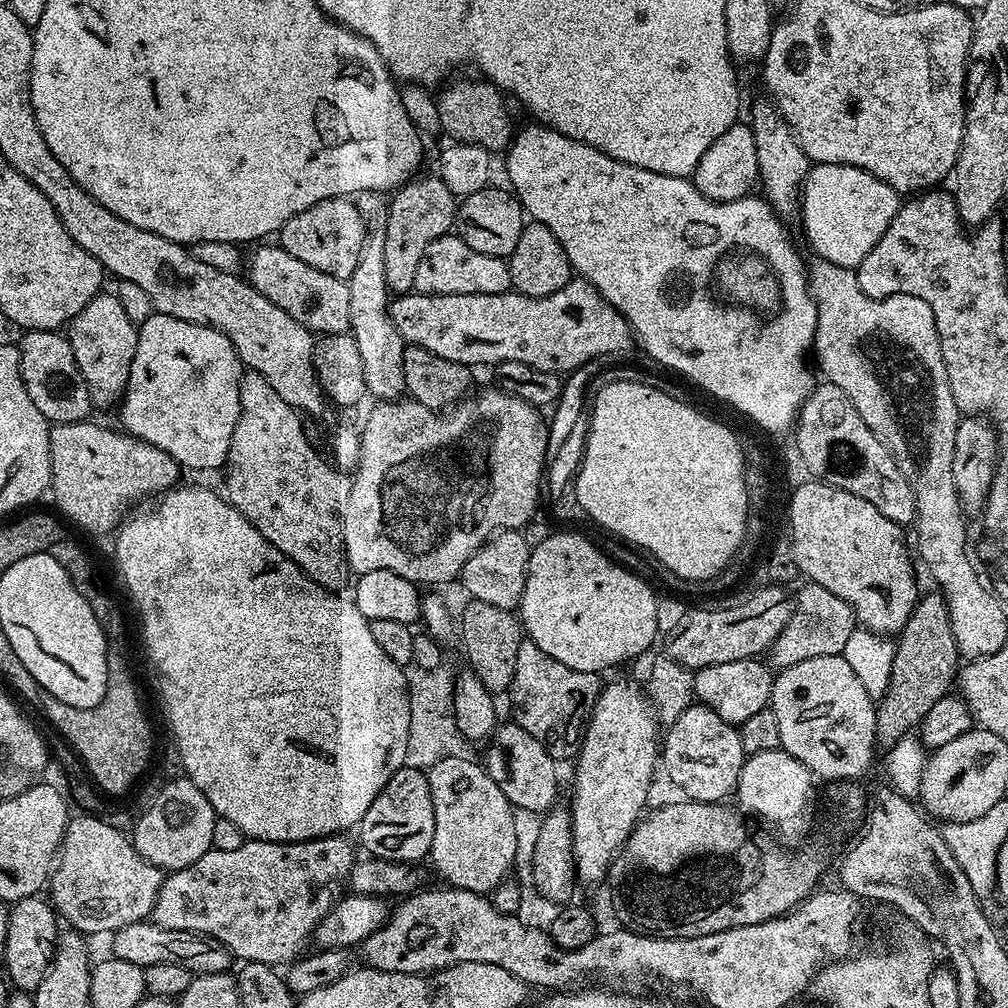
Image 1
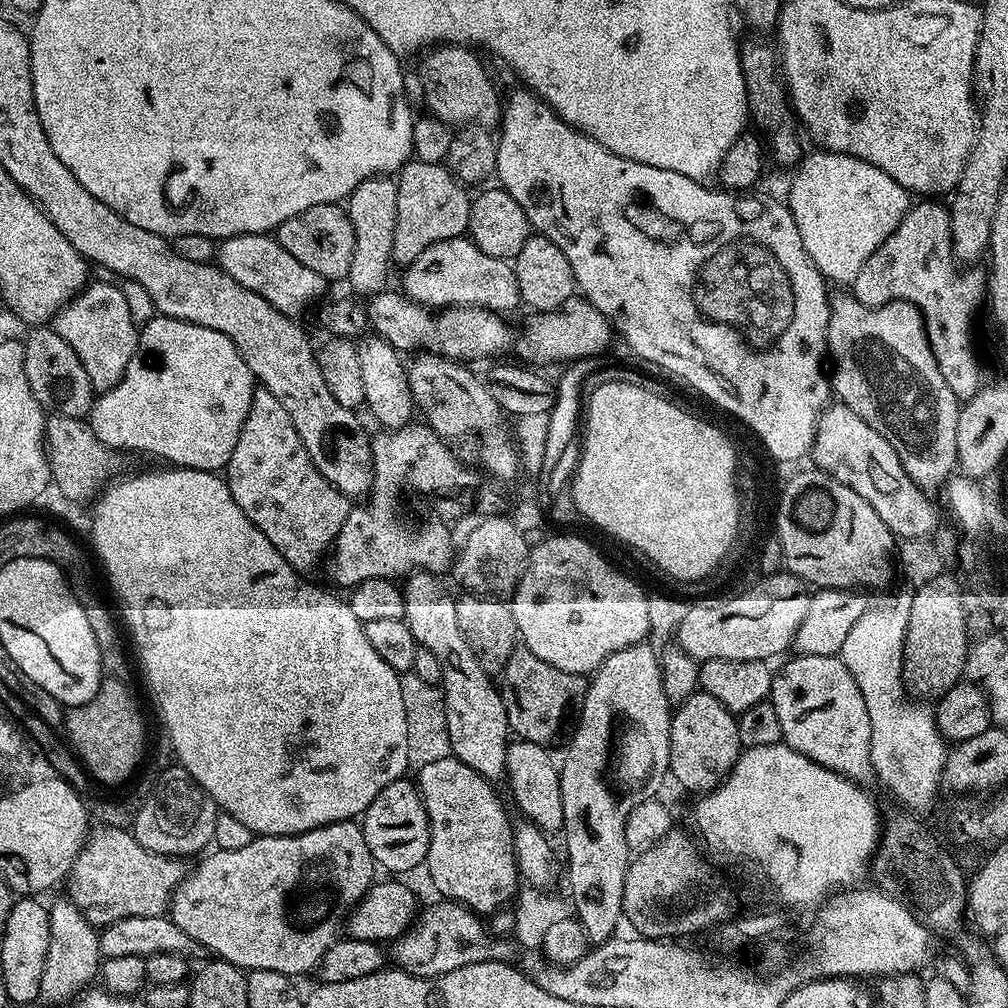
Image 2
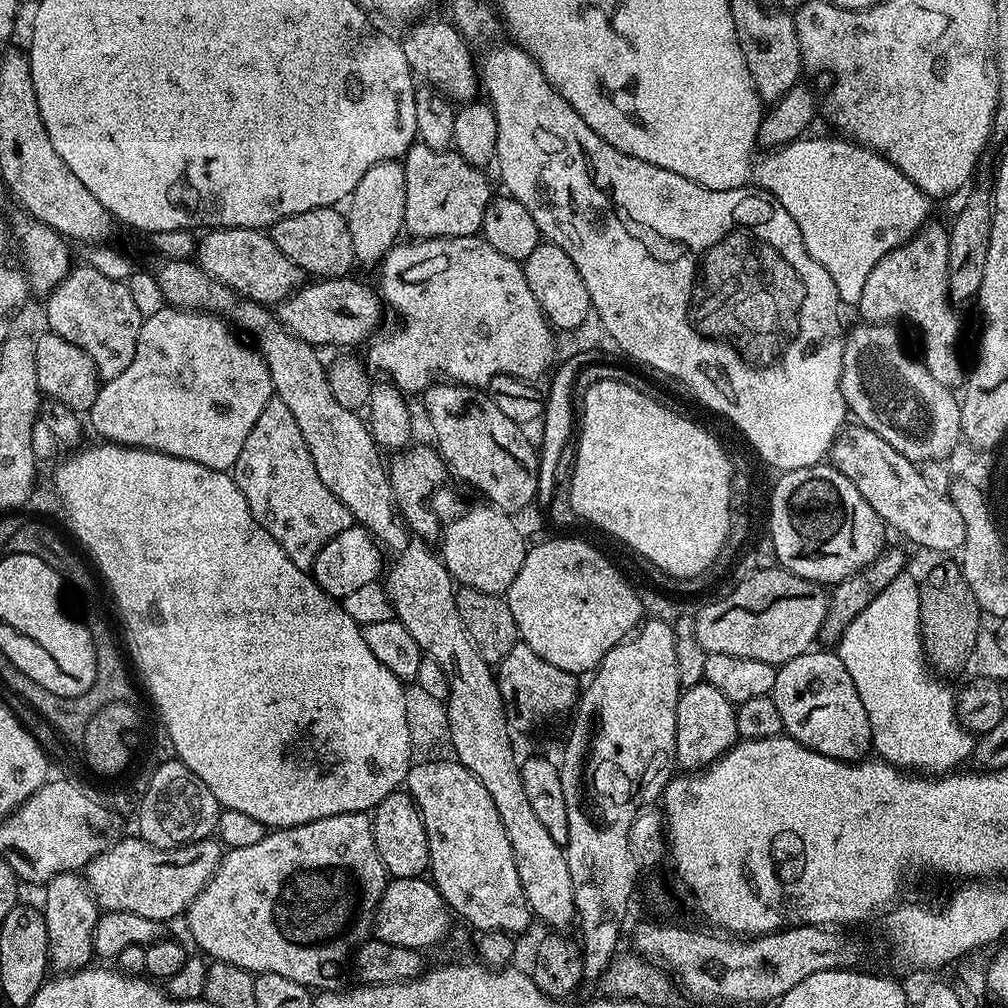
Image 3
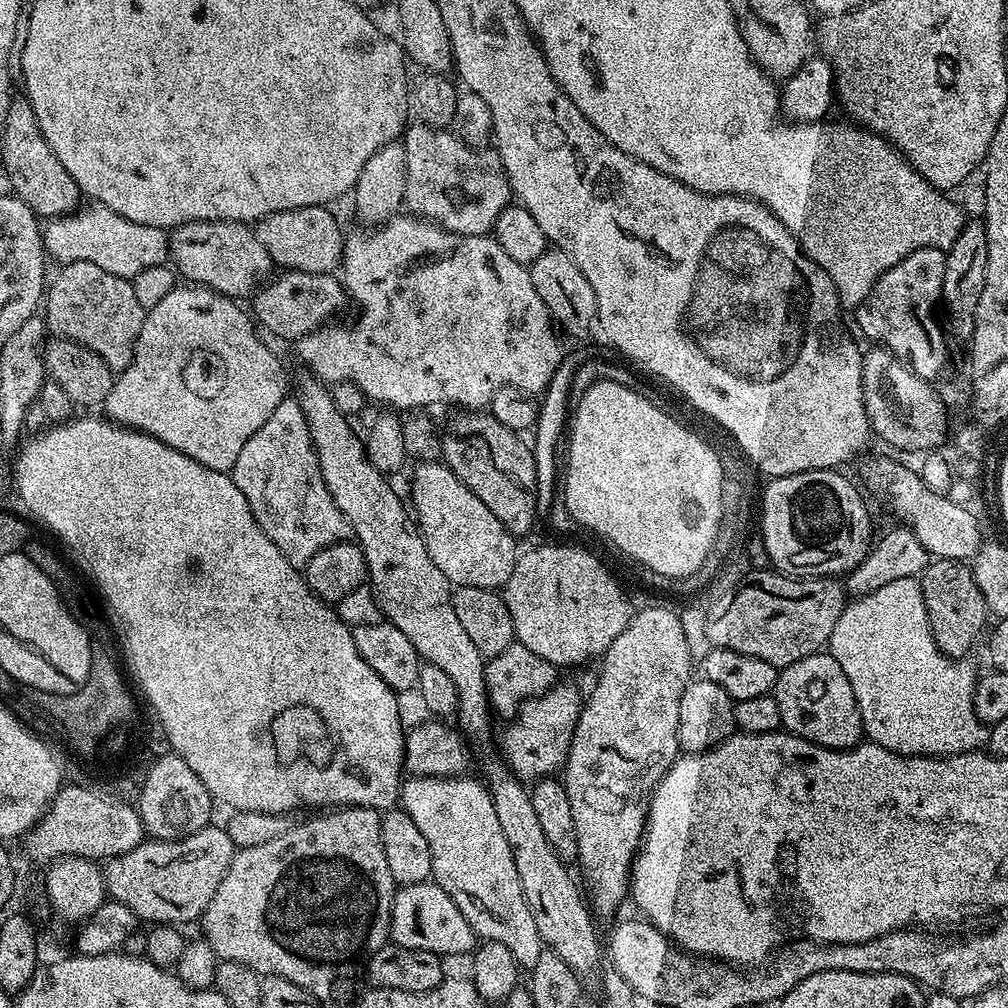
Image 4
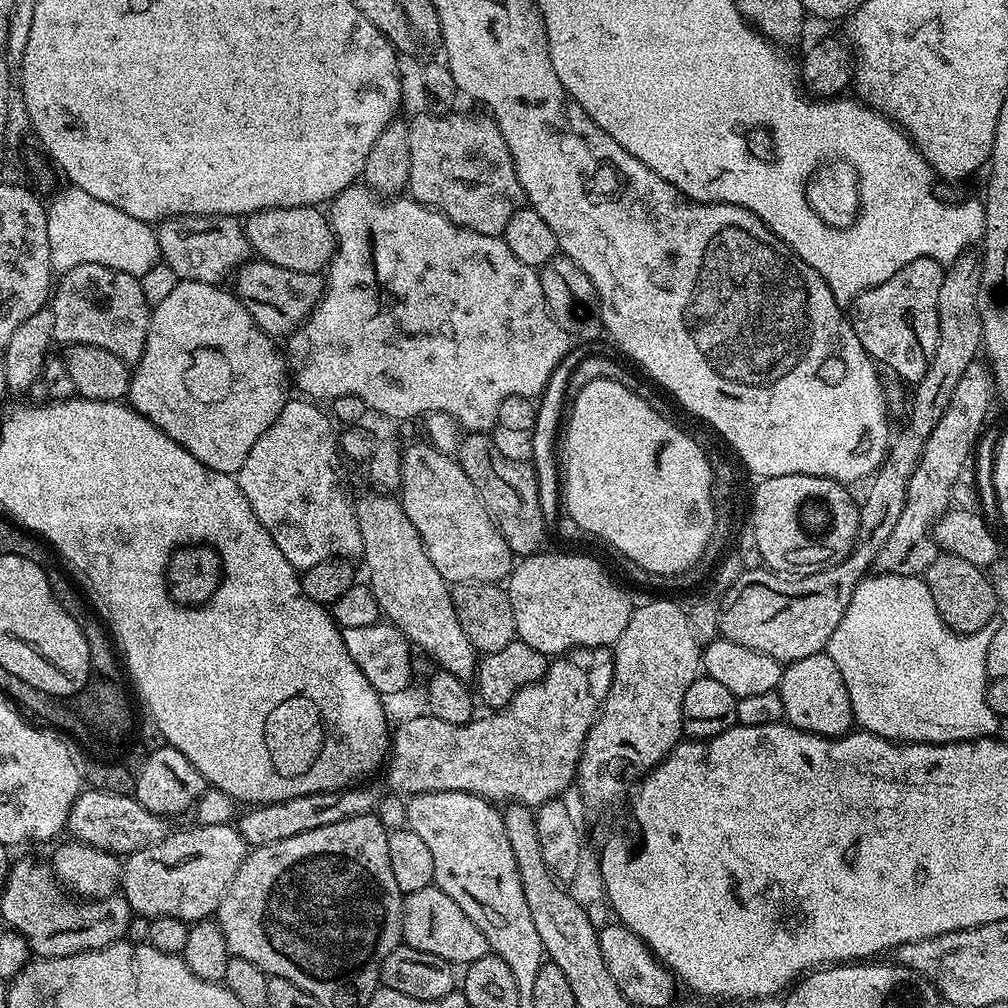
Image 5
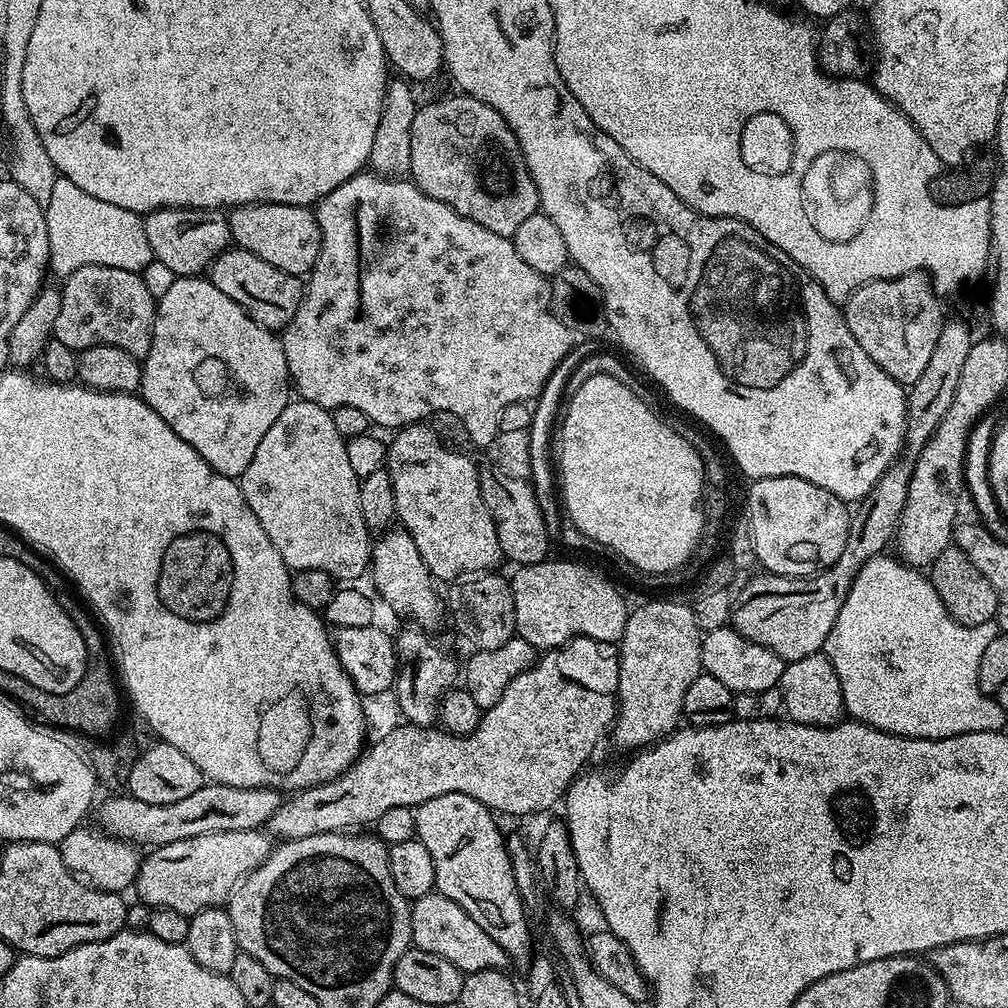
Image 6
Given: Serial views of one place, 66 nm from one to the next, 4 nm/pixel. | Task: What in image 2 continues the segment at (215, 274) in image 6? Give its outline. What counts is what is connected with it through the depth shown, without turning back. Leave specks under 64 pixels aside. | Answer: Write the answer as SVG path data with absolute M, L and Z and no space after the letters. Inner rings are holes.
M385 290L383 292L380 292L377 296L371 297L367 301L368 304L368 316L366 313L364 313L364 308L357 302L355 299L352 300L332 300L329 299L327 302L321 303L319 305L318 311L320 311L320 324L322 327L325 328L326 331L328 331L328 334L331 334L333 337L336 338L356 338L361 335L359 334L360 331L363 330L364 327L367 326L368 320L370 323L372 323L372 329L371 331L375 333L375 335L379 336L381 340L384 340L387 344L392 344L394 347L399 350L401 353L407 354L408 351L411 350L411 348L420 348L416 350L423 350L425 353L428 354L435 354L437 356L446 356L449 360L455 360L457 362L472 362L468 360L480 360L483 358L483 356L492 356L495 354L495 352L500 352L504 348L504 324L499 315L497 313L492 312L489 310L489 308L475 308L474 306L466 306L465 304L455 304L452 308L441 308L439 310L433 310L430 308L424 307L423 304L415 304L414 301L409 300L407 296L405 296L401 291L396 290L396 292L392 292L393 290Z

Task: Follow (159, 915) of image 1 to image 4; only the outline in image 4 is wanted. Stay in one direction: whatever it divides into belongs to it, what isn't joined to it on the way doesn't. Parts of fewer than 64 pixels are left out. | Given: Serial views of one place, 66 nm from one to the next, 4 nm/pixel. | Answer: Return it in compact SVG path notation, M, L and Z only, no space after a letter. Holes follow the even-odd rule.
M345 806L339 810L325 811L323 814L312 814L309 815L312 817L305 824L293 823L286 830L286 834L281 834L280 837L262 846L250 846L233 851L226 878L222 878L214 898L210 898L202 917L203 939L207 940L217 957L221 961L244 963L260 976L290 978L290 982L302 986L302 990L306 990L321 1005L348 1003L351 1005L357 999L356 987L362 984L362 973L365 971L368 959L389 943L392 931L392 903L398 887L396 879L390 874L390 866L386 866L386 850L382 850L382 834L380 833L381 813L376 811L375 807L349 808Z

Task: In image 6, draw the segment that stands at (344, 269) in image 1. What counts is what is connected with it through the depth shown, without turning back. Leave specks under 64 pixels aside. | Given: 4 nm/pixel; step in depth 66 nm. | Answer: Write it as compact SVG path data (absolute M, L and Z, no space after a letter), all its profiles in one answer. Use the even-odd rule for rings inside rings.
M242 204L231 209L227 218L235 247L250 250L250 254L258 254L262 262L270 262L270 266L278 266L278 270L286 270L286 274L307 277L318 262L322 234L311 207L303 204Z

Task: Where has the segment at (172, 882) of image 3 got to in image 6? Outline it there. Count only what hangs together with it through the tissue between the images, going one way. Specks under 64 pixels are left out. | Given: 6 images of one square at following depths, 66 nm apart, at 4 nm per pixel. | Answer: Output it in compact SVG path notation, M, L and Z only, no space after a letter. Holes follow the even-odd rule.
M255 828L254 830L230 830L222 834L198 834L198 838L182 838L182 842L170 842L153 847L152 852L143 857L140 869L136 875L134 892L137 892L139 903L153 908L173 908L178 914L192 917L198 910L219 908L235 892L241 880L249 872L272 853L274 840L267 831Z

